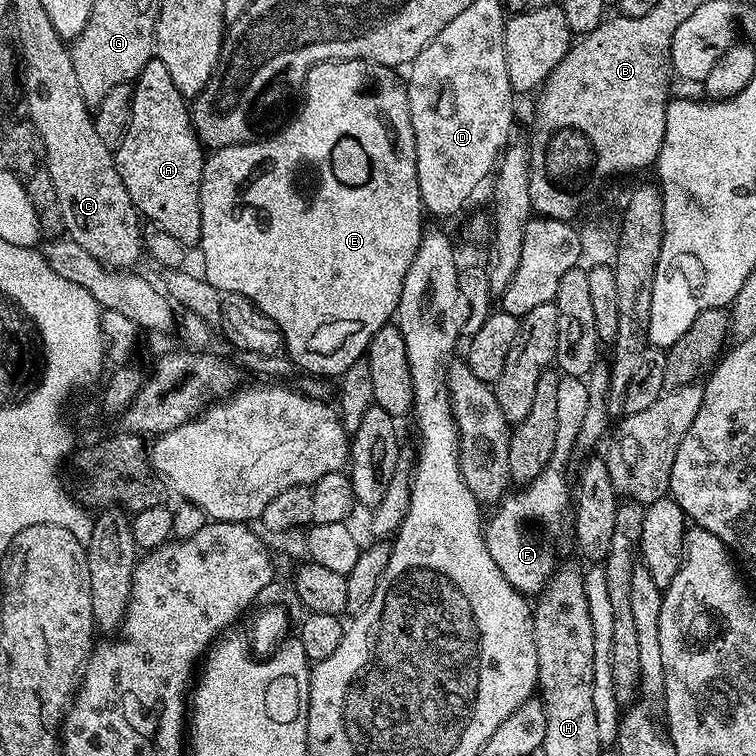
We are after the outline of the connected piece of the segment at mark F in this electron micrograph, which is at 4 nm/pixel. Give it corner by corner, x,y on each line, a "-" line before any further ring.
559,462
547,464
534,479
529,480
511,496
505,495
504,516
496,524
504,532
485,531
484,541
494,558
494,566
502,570
506,582
514,590
532,598
544,591
557,571
556,555
560,552
560,539
570,528
570,484
564,481
564,468

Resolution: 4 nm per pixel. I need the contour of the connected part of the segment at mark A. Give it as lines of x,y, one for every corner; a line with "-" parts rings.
148,60
132,84
128,129
120,145
114,149
114,155
118,174
122,174
122,183
126,186
126,194
130,194
141,217
147,223
162,226
162,230
167,230
171,236
178,238
178,242
186,246
199,245
202,234
200,183
204,173
206,149
196,137
189,101
178,90
178,86
174,86
170,70
166,70
166,66
162,66
160,60

